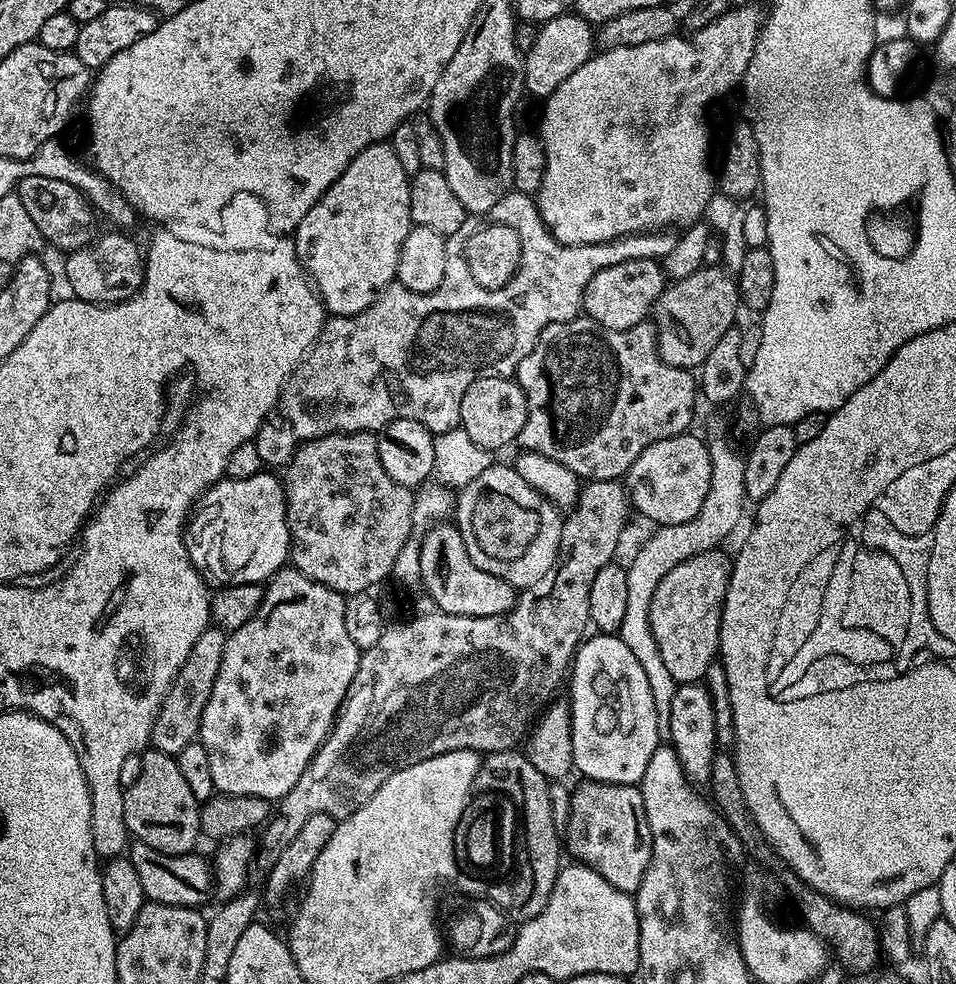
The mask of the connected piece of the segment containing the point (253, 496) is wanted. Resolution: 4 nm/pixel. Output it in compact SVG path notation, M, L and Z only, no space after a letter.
M261 470L250 478L222 478L195 505L184 541L193 569L209 585L264 584L271 580L289 563L292 546L281 477Z

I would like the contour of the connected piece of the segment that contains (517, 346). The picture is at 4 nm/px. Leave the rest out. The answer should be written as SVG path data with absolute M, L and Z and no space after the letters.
M509 190L492 208L496 211L496 220L508 220L508 224L512 224L512 228L516 228L516 232L520 232L520 240L524 240L524 272L520 272L520 280L516 280L516 284L512 284L512 288L504 288L504 292L484 292L484 288L476 288L476 284L472 284L472 280L468 280L468 268L464 268L464 256L460 256L460 244L464 244L464 236L468 236L468 224L464 220L462 226L458 226L458 230L454 230L454 234L446 239L446 278L442 278L442 286L438 286L438 290L434 290L430 294L418 294L414 290L406 290L406 286L402 286L399 282L393 282L373 304L366 306L366 310L353 316L329 315L325 319L320 337L316 339L316 345L312 347L311 352L305 356L303 362L298 365L292 377L286 382L280 400L274 409L275 414L269 416L258 430L254 443L261 465L272 470L283 469L292 461L292 455L297 448L307 440L317 440L339 432L379 434L383 432L386 425L398 418L410 418L422 422L422 426L426 426L434 434L459 428L462 394L466 394L470 382L483 376L515 377L516 368L522 362L522 358L526 358L526 354L530 354L530 350L534 350L534 346L538 342L542 330L546 330L546 326L550 326L554 322L566 322L581 315L586 286L590 286L590 280L594 278L594 274L598 274L598 270L606 270L606 266L618 266L618 262L627 260L663 261L664 256L670 254L670 250L674 250L674 242L677 238L675 231L653 230L635 232L633 236L623 236L617 240L611 240L608 244L563 244L558 242L558 238L554 238L554 234L546 226L544 219L540 217L540 209L537 208L535 199L529 193Z

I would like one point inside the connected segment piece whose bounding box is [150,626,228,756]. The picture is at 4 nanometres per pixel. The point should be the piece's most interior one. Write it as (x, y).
(177, 725)

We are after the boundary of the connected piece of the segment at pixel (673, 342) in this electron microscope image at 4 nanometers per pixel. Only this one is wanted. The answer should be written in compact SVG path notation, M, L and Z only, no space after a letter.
M705 266L690 274L690 278L671 281L654 302L650 313L650 322L656 327L660 357L675 368L699 369L722 334L737 323L736 311L741 308L735 275L723 266Z

